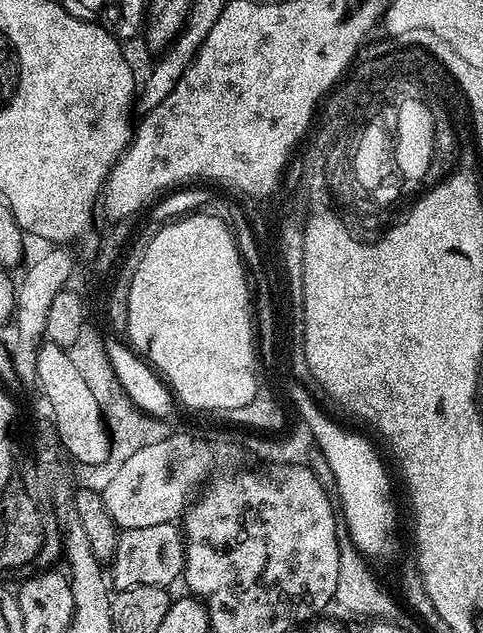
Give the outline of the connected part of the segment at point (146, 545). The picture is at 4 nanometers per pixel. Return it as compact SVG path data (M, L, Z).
M175 523L145 525L145 529L120 530L115 554L109 560L109 579L119 591L131 587L170 588L174 579L183 574L183 548L185 536Z

